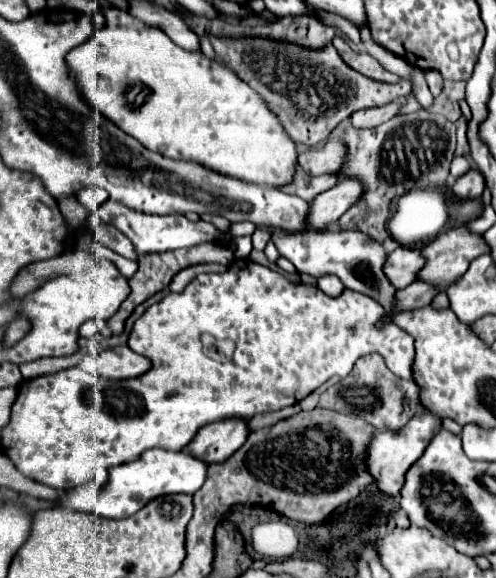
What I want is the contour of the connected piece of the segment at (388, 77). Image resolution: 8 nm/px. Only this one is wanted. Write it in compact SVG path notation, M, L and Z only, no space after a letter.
M334 37L334 47L336 51L342 55L342 59L346 61L348 67L354 67L354 71L374 79L374 81L382 81L382 83L398 83L400 77L394 73L388 73L376 59L372 59L368 53L356 53L352 51L346 41L342 37Z

